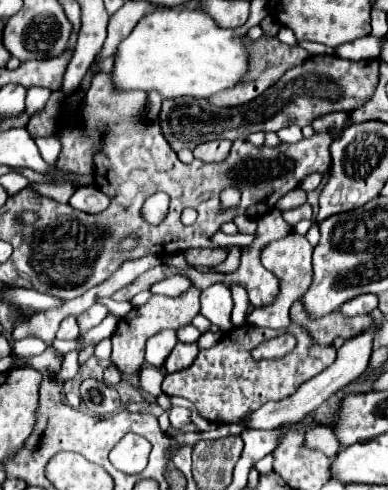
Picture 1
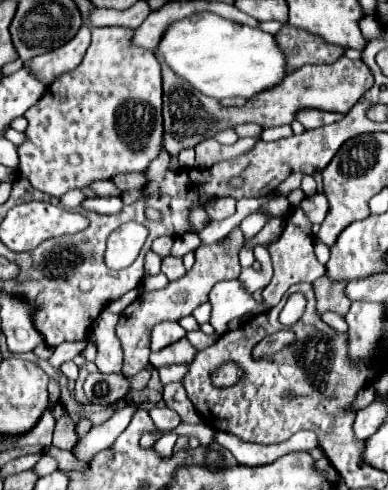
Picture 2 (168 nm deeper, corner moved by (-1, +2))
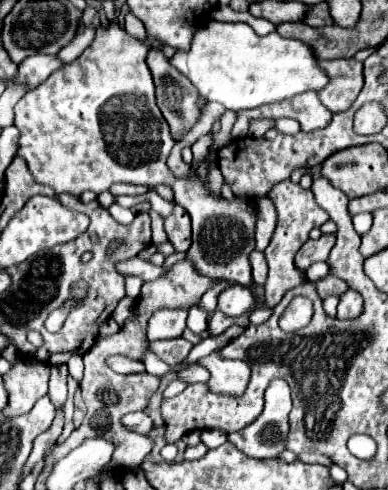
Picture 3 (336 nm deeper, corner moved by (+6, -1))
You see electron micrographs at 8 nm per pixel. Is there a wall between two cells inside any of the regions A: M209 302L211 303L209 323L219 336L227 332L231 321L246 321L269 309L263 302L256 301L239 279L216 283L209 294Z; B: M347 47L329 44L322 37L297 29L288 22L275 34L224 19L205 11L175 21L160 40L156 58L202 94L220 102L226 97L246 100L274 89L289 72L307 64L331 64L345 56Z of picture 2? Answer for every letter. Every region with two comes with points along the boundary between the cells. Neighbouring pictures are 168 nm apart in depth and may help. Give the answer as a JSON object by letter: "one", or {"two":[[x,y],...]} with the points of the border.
{"A":"one","B":{"two":[[275,34],[277,43],[286,56],[286,64],[289,71]]}}

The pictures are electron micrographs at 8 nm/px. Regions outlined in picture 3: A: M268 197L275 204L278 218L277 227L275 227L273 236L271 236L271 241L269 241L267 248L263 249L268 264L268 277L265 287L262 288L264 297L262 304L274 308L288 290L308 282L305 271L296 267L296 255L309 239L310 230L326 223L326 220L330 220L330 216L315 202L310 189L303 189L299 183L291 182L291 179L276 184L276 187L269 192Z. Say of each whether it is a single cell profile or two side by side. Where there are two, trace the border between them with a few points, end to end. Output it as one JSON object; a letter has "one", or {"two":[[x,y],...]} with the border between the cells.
{"A":"one"}

